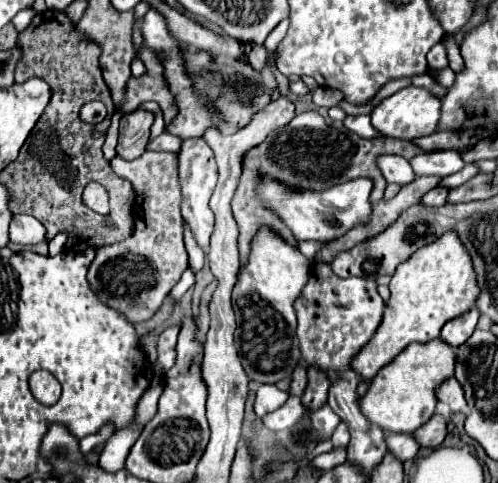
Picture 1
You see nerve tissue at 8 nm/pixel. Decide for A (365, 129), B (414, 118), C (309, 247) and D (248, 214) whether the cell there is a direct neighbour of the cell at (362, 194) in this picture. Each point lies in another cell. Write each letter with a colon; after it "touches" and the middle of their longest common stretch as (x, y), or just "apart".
A: apart
B: apart
C: touches (313, 240)
D: touches (303, 189)

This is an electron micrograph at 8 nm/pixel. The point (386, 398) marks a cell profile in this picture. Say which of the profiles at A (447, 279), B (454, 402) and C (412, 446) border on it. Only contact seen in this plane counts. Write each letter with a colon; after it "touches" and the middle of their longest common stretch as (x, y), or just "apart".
A: touches (400, 352)
B: touches (439, 386)
C: touches (400, 432)

